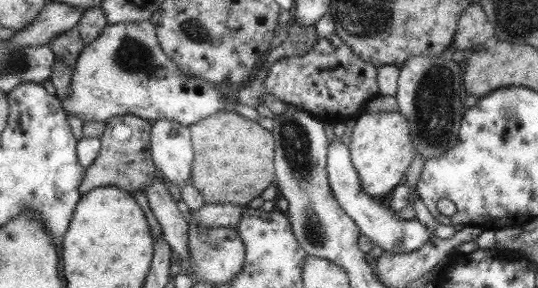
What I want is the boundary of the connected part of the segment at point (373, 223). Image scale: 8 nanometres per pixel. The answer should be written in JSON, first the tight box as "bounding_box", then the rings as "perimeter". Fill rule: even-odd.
{"bounding_box":[326,138,428,253],"perimeter":[[[334,138],[334,142],[327,147],[326,168],[327,180],[330,182],[331,192],[334,194],[335,201],[339,203],[344,213],[358,226],[359,235],[367,237],[374,246],[380,247],[382,252],[387,251],[387,253],[410,253],[423,247],[424,242],[428,239],[426,228],[422,227],[416,219],[406,220],[406,223],[404,223],[402,219],[398,219],[394,215],[389,206],[384,207],[376,198],[368,197],[369,195],[363,190],[363,186],[360,185],[359,174],[356,173],[355,166],[352,165],[350,150],[344,144],[340,144],[339,138]]]}

